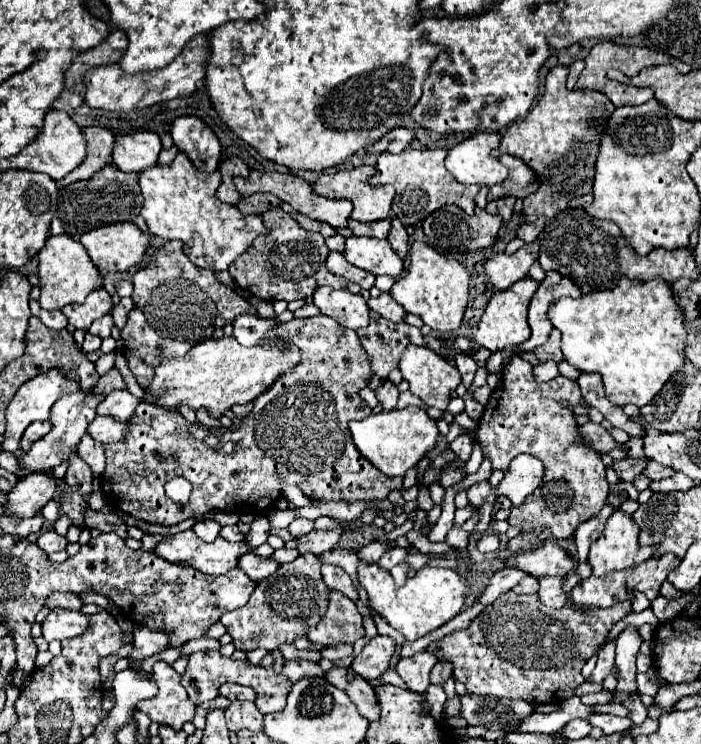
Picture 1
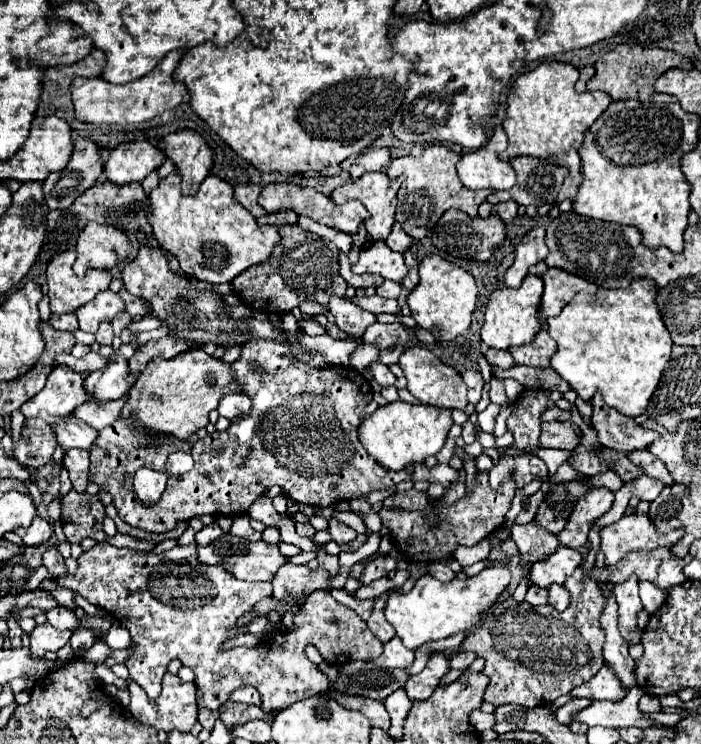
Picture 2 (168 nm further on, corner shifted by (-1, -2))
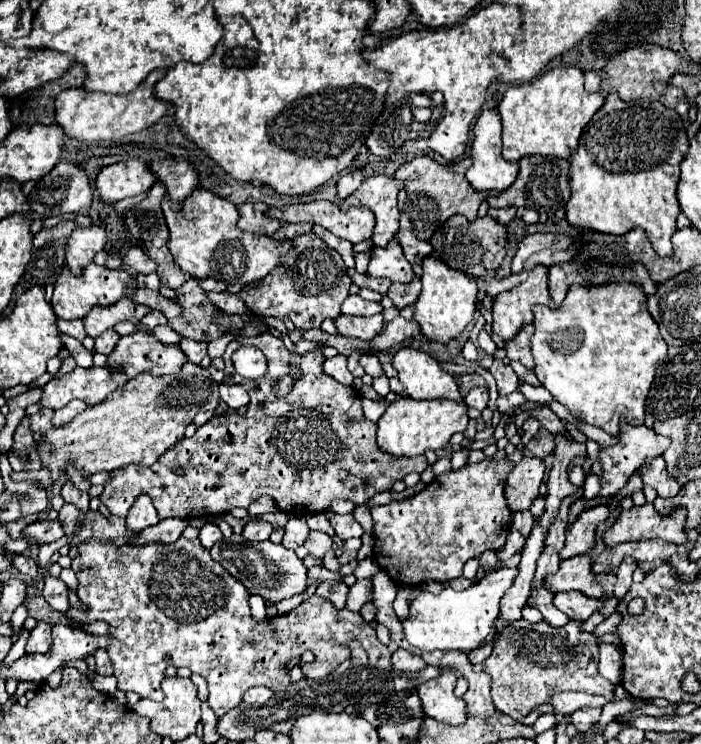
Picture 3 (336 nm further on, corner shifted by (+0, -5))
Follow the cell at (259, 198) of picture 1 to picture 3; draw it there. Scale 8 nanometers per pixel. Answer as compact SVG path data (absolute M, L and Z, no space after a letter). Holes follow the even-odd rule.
M299 222L299 224L281 224L281 228L273 234L275 240L285 240L285 238L293 238L295 234L303 234L303 232L309 232L311 230L311 224L307 222Z

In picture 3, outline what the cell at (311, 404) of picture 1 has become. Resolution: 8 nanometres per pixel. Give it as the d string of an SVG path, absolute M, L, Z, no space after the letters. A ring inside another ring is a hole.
M265 332L261 336L253 338L243 338L243 340L233 340L225 354L225 378L239 378L231 354L243 346L257 346L267 362L269 370L265 374L267 380L267 390L263 392L261 386L249 386L249 382L241 382L247 386L247 392L253 394L249 402L249 410L245 416L237 414L223 414L215 416L203 426L197 428L193 438L183 438L183 442L175 444L163 458L159 458L153 466L125 466L123 470L113 470L111 478L105 482L101 504L105 504L111 514L115 516L127 516L129 508L133 506L133 500L141 494L147 492L151 496L157 496L157 512L159 516L165 518L207 518L207 516L217 516L217 514L227 514L231 508L249 508L251 502L255 502L261 496L271 496L277 504L279 510L293 510L287 514L317 514L329 510L331 502L337 498L349 500L355 506L365 504L371 496L383 490L391 490L391 486L397 480L403 480L411 472L423 474L427 470L427 458L425 456L415 456L415 458L387 458L377 446L375 446L375 430L377 424L367 420L363 410L361 410L361 394L353 386L339 384L331 376L323 372L323 354L319 350L307 352L303 356L299 354L289 354L285 348L283 340ZM291 366L297 366L301 370L301 376L293 380L293 388L289 396L279 398L277 396L277 386L275 382L283 376L291 376L289 370ZM183 466L187 468L185 476L175 476L173 468Z

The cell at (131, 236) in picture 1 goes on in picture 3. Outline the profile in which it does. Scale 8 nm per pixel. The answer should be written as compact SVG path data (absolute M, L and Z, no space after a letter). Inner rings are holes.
M89 226L77 228L71 232L67 242L67 268L77 276L83 274L83 268L93 262L95 254L105 250L107 246L107 232L103 226Z

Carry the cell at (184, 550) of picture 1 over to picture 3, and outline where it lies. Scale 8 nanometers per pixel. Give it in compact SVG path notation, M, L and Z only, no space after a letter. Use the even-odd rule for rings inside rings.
M233 534L229 540L217 542L211 550L211 556L239 582L243 582L253 594L261 594L269 602L279 602L283 598L291 598L293 594L301 594L307 586L307 568L295 556L295 552L285 550L281 544L265 542L249 542L239 534Z

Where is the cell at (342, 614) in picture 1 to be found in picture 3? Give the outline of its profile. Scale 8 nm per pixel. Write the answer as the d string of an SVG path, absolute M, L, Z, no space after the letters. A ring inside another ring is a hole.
M179 538L175 544L145 544L145 546L117 546L113 542L91 542L79 546L79 556L75 558L75 574L79 574L79 598L89 606L89 612L81 614L83 622L105 620L111 628L113 644L107 648L109 658L119 680L119 690L133 690L141 698L161 702L161 680L167 666L189 666L193 674L201 674L207 680L208 703L217 716L241 704L241 696L251 686L267 686L273 692L283 692L291 686L291 670L287 664L303 654L303 650L313 650L313 678L323 678L335 670L347 656L349 644L359 642L369 654L369 662L377 668L391 670L391 652L375 636L375 630L361 618L361 614L347 608L339 610L325 598L317 594L294 608L285 616L275 616L263 622L255 622L249 610L249 590L231 578L223 566L219 566L201 542Z

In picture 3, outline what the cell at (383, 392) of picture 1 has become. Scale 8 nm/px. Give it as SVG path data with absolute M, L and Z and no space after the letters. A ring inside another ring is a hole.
M365 354L365 356L361 356L361 366L365 368L365 374L369 374L369 376L373 376L373 378L379 378L379 376L385 376L385 372L383 372L383 368L381 368L381 362L379 362L379 358L377 356L371 356L371 354Z

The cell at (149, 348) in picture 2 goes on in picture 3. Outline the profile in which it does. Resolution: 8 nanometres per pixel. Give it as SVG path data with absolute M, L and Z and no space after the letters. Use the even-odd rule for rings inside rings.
M187 338L187 340L181 342L181 350L185 350L185 354L189 356L191 362L199 364L201 356L205 356L205 352L207 352L207 344L197 342L197 340L189 340L189 338Z

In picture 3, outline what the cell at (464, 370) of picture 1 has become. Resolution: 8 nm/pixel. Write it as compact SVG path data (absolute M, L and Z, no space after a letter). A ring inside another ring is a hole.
M475 386L465 394L465 404L471 408L477 408L477 410L485 410L487 400L489 400L489 394L487 394L487 388L483 388L483 386Z

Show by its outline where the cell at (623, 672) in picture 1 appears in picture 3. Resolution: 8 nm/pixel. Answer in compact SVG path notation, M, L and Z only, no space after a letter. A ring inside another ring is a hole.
M625 558L617 570L617 584L615 584L615 598L621 602L625 598L625 594L631 588L631 576L637 568L637 562L633 558Z

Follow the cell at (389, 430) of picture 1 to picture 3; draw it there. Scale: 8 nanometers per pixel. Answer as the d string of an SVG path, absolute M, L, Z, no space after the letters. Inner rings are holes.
M401 398L397 402L391 402L385 410L385 414L377 422L377 446L391 454L391 456L417 456L425 454L427 450L441 450L447 446L449 438L455 432L463 432L469 422L467 406L457 402L431 402L431 400L413 400L413 398Z

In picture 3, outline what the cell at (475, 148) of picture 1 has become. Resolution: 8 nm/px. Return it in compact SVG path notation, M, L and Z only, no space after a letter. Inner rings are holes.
M483 110L481 116L477 118L477 122L473 126L471 158L473 158L473 166L467 170L467 180L471 182L471 186L475 190L479 190L479 192L483 192L483 190L503 192L515 182L519 166L515 162L507 162L501 158L501 120L499 120L497 110Z

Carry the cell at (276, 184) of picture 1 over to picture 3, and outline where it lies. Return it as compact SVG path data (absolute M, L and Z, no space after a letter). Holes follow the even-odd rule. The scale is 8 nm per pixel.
M315 200L307 204L269 208L267 216L281 222L311 222L319 224L325 230L333 232L339 238L349 240L351 244L363 242L373 234L373 212L363 206L351 206L349 210L339 210L337 204L327 200Z

